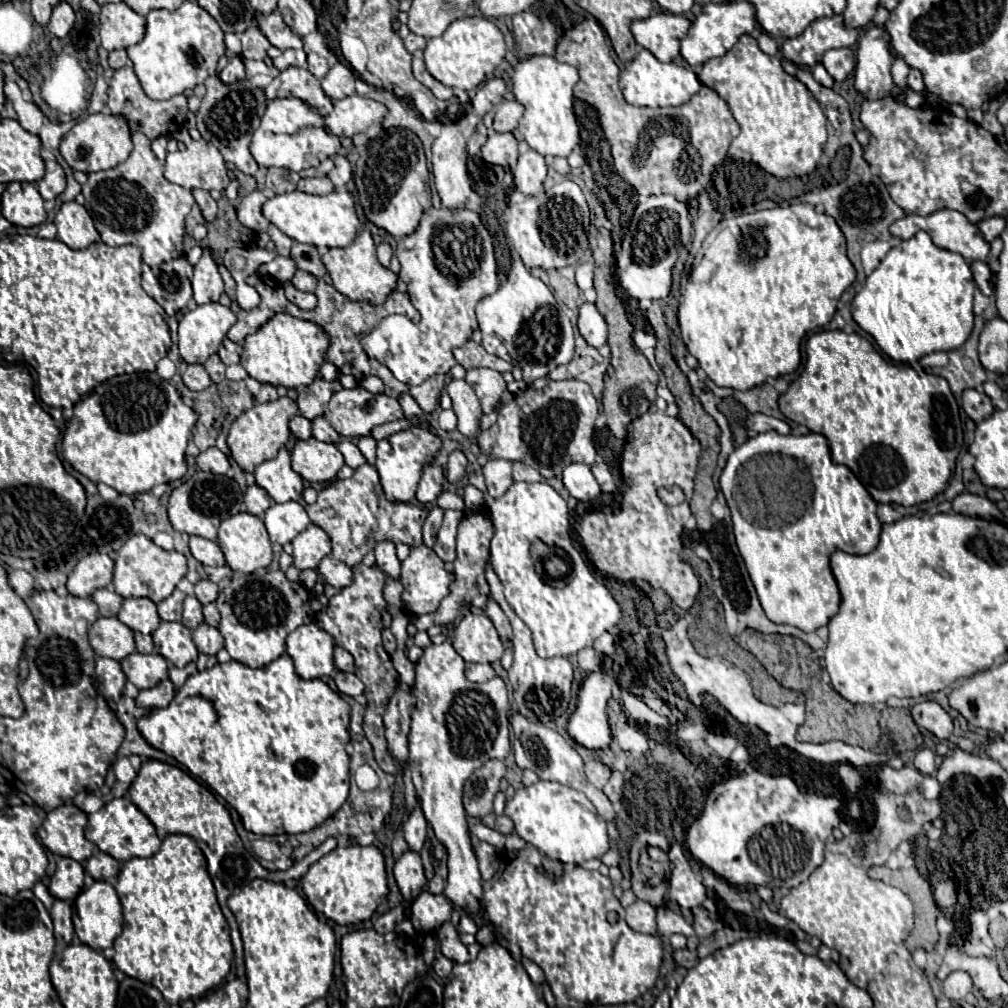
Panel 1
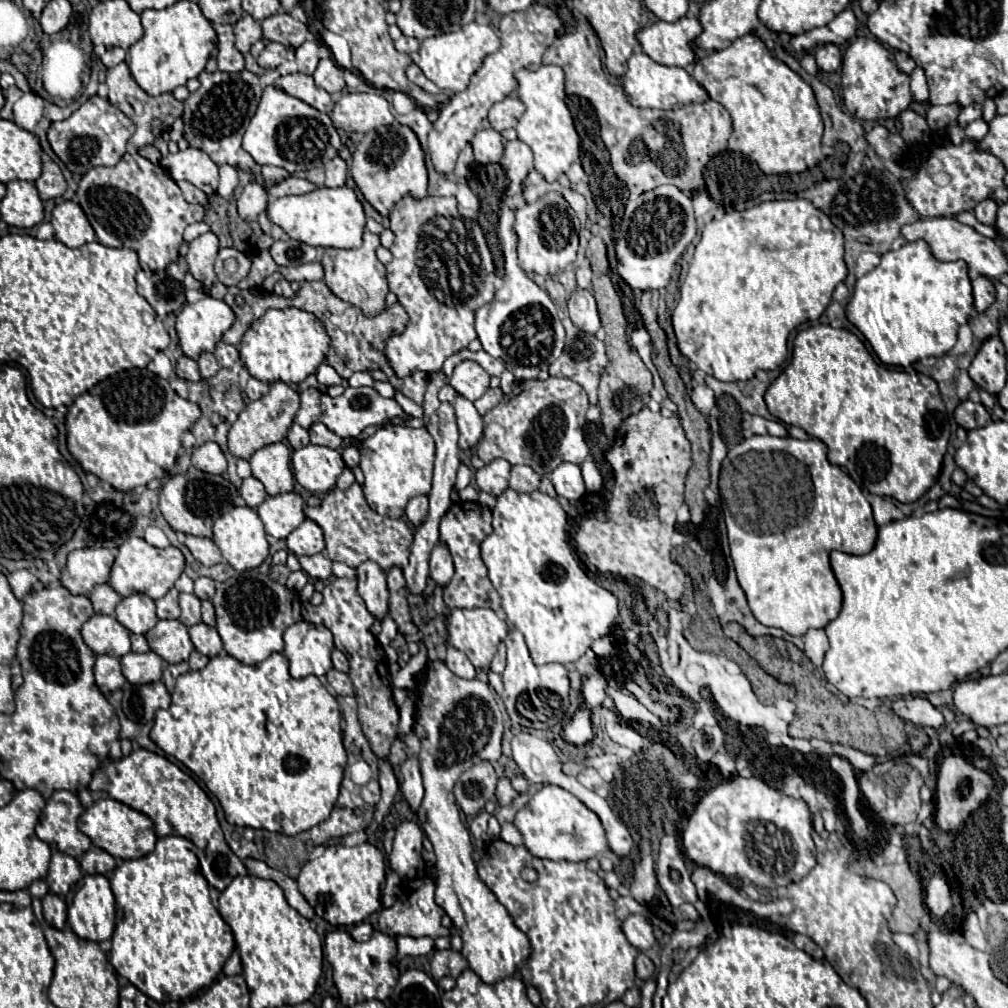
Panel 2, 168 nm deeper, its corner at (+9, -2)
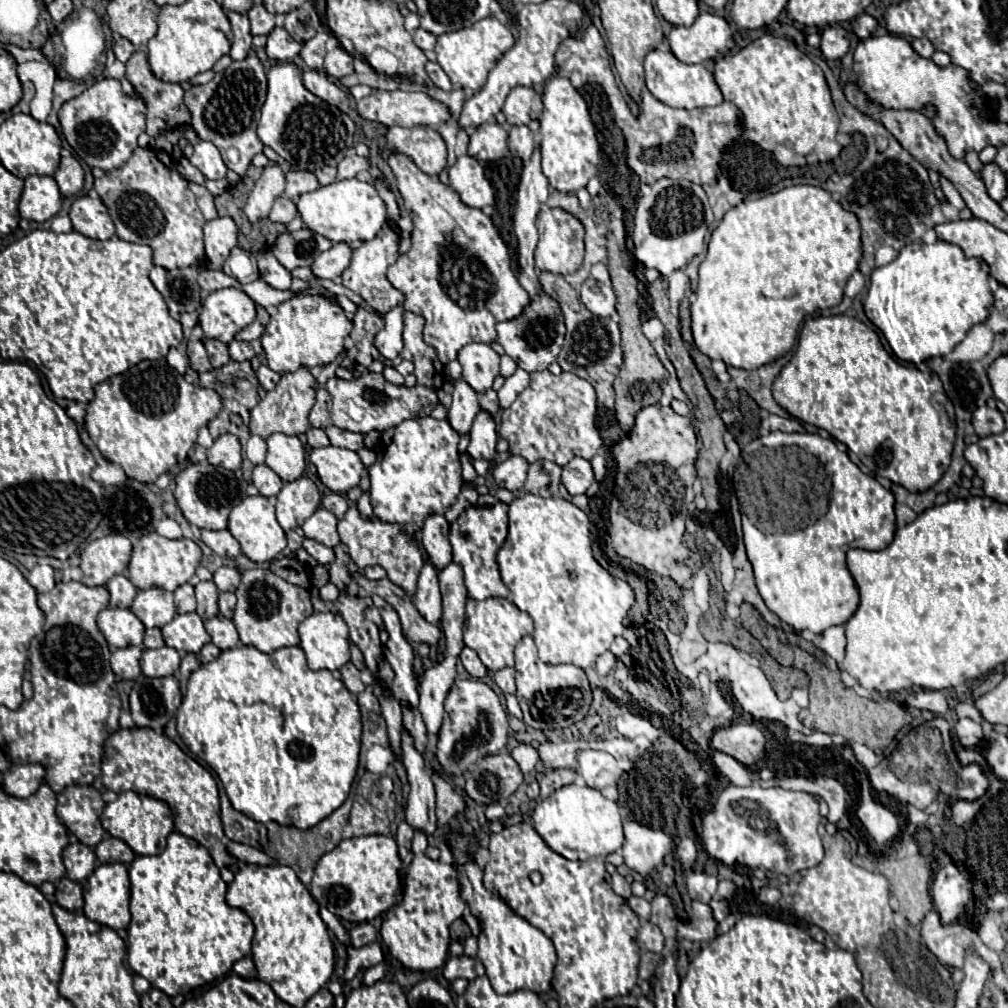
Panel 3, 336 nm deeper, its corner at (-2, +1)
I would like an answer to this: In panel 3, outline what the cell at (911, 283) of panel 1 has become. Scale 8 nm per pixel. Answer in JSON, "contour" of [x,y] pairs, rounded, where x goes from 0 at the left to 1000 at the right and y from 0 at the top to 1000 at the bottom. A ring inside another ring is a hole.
{"contour":[[[929,239],[927,243],[907,241],[895,245],[885,261],[865,269],[857,311],[877,330],[891,356],[911,362],[923,354],[940,352],[958,334],[962,324],[978,318],[984,299],[984,289],[980,285],[980,263],[974,257],[958,257],[948,243],[938,239]]]}

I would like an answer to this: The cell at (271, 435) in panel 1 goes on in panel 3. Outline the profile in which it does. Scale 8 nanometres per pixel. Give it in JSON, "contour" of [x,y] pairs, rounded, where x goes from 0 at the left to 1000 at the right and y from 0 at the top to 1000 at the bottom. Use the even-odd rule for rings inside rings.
{"contour":[[[304,364],[280,372],[272,388],[266,388],[264,394],[248,408],[248,430],[260,436],[266,436],[270,430],[282,430],[282,432],[304,430],[308,424],[306,408],[312,402],[312,392],[313,392],[313,376],[308,372]]]}

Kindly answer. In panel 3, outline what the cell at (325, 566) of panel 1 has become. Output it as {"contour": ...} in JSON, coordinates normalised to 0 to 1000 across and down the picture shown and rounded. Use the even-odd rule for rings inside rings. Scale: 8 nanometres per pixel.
{"contour":[[[302,535],[302,545],[317,559],[317,561],[329,561],[331,559],[331,547],[327,543],[321,543],[310,535]]]}

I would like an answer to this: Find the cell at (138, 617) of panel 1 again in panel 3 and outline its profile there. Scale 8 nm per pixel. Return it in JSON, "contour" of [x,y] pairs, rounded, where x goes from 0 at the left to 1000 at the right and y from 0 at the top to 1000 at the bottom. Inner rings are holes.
{"contour":[[[159,582],[137,586],[129,606],[143,618],[143,622],[163,622],[175,610],[171,588]]]}

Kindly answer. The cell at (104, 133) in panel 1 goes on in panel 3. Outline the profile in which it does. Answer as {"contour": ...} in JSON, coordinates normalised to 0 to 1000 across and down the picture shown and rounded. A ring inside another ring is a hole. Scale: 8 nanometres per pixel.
{"contour":[[[101,78],[75,98],[65,100],[58,110],[58,118],[65,140],[77,156],[89,166],[109,170],[121,166],[137,146],[137,134],[145,128],[145,111],[143,100],[125,94],[115,78]]]}

